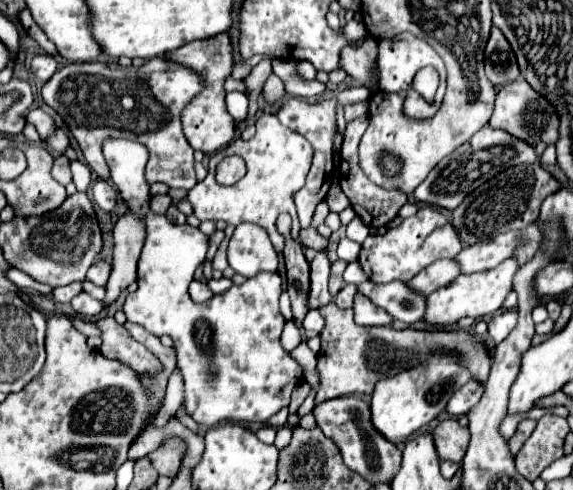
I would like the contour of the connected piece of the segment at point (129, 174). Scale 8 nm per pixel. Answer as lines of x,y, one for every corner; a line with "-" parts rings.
109,138
103,142
102,150
109,167
109,179
117,187
119,199
125,203
129,211
133,211
137,217
145,221
145,233
147,233
139,257
139,277
137,277
139,289
135,293
129,293
123,305
127,321
143,325
147,331
158,337
165,334
175,337
173,341
177,351
177,367
185,377
185,407
197,423
207,427
213,427
221,421
265,423
281,407
289,405
291,391
303,379
301,365
281,347
279,341
285,325
285,319
279,313
279,295
283,291
281,275
277,271
257,273
257,277
247,279
243,285
233,285
227,293
215,295
210,302
193,303
187,293
187,287
193,279
195,269
205,259
207,237
199,229
187,223
175,225
165,215
151,211
149,207
151,187
143,177
149,153
143,145
127,139

